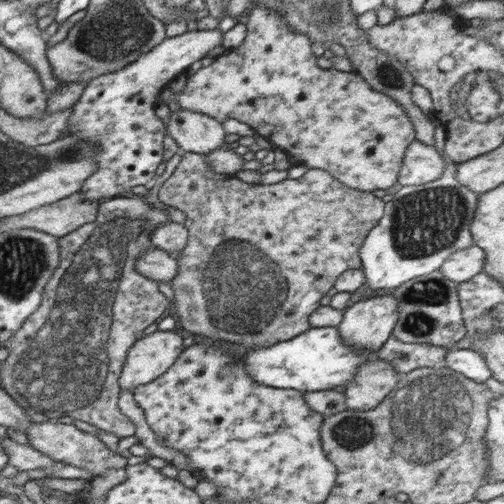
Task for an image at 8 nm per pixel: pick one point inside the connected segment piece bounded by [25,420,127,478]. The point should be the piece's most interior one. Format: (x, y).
(65, 443)

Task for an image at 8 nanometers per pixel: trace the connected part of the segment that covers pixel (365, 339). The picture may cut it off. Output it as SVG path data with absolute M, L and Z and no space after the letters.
M394 295L374 296L343 310L337 329L344 344L356 346L360 352L377 352L391 337L398 317L398 300L394 300Z

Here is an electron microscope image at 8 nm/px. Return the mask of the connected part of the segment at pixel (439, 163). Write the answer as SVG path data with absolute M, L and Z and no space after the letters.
M414 139L406 150L397 181L405 186L426 184L439 179L444 173L445 162L435 146Z

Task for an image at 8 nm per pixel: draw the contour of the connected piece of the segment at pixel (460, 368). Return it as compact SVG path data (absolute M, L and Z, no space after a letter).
M456 347L448 351L441 365L462 373L470 380L484 383L491 377L491 371L488 369L485 360L486 358L482 356L482 352Z

